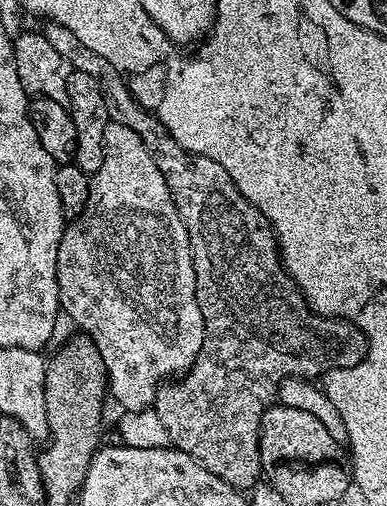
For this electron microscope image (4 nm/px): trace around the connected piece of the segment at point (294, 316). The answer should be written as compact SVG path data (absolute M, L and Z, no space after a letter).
M46 22L44 26L43 33L47 37L47 41L51 41L51 45L59 53L59 57L66 59L72 70L88 73L90 77L95 77L95 81L99 81L99 89L101 90L99 99L103 104L104 114L108 116L112 122L118 123L119 125L127 125L127 129L134 131L143 141L143 145L147 145L147 149L153 155L155 165L159 165L159 169L171 189L173 200L177 206L177 212L189 234L189 248L193 254L193 268L195 269L197 300L199 301L199 309L203 313L203 321L205 322L205 340L199 349L197 360L189 366L188 371L186 371L184 375L180 376L179 381L169 381L157 388L155 410L159 421L161 421L164 428L167 429L170 444L174 447L178 447L180 451L187 452L191 457L195 457L199 461L199 465L203 465L203 469L215 473L215 477L227 481L227 485L238 489L252 489L257 486L263 475L260 459L260 423L263 421L265 411L268 410L269 407L272 407L277 399L277 388L280 387L286 379L294 378L313 381L318 377L324 376L325 372L333 370L334 367L355 366L355 364L361 362L361 359L365 356L367 346L365 334L363 334L355 324L350 323L349 320L345 318L330 318L327 315L316 314L313 308L309 306L309 302L305 299L305 296L302 295L294 279L286 278L284 280L285 283L281 283L280 277L269 268L275 265L276 267L278 266L279 250L277 238L273 233L272 227L269 226L267 217L239 191L235 185L235 181L231 179L227 173L227 169L225 169L219 161L211 160L203 155L193 155L192 152L185 151L184 148L179 145L179 141L175 141L175 137L171 137L171 133L167 133L167 129L164 125L162 125L150 111L143 109L143 105L141 105L139 101L135 101L135 97L129 91L129 86L125 84L124 79L121 78L121 74L115 69L115 65L111 65L111 61L106 61L103 57L99 57L99 53L91 53L91 49L87 49L87 45L83 45L83 41L79 41L79 37L75 37L75 33L71 33L71 29L63 29L63 25L51 22Z

